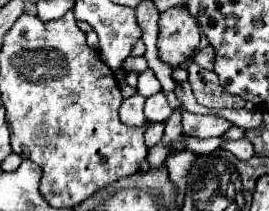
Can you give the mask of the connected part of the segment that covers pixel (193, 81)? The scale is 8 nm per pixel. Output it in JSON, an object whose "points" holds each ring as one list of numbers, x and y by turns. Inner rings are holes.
{"points":[[192,62,188,66,188,74,190,74,188,82,194,90,198,104,208,108,244,108,246,102,240,96,228,94,224,92,224,88,220,88,216,72,208,72,200,68,196,62]]}

